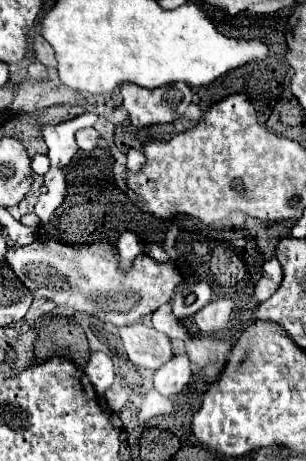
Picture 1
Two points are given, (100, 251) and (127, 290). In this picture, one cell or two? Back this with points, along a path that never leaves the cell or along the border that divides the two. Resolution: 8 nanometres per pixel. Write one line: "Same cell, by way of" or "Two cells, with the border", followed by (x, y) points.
Same cell, by way of (98, 279)

